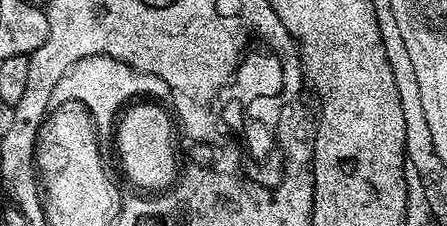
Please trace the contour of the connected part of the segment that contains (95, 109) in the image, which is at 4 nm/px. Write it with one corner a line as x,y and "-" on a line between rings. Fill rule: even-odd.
107,55
84,57
78,63
71,65
66,71
66,75
62,75
62,79
58,79
58,84
50,94
48,107
49,110
54,110
62,107
62,103
71,101
82,103
90,111
92,121
98,126
98,136
101,142
108,143
113,140
114,122
125,103
143,97
162,99
160,97
166,95
168,97
169,93
168,85
162,83
162,79
158,79
152,74
141,73
140,70
133,69
131,65
115,61
113,57

